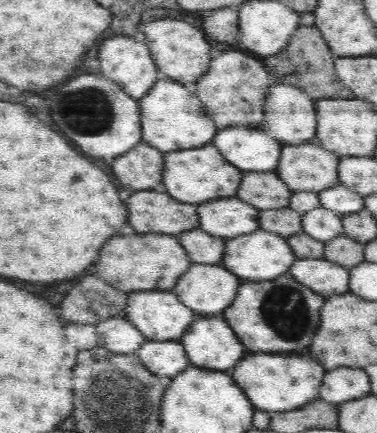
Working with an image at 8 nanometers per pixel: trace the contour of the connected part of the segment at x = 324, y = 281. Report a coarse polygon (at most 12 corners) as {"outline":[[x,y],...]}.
{"outline":[[297,260],[291,276],[323,296],[349,292],[347,268]]}

